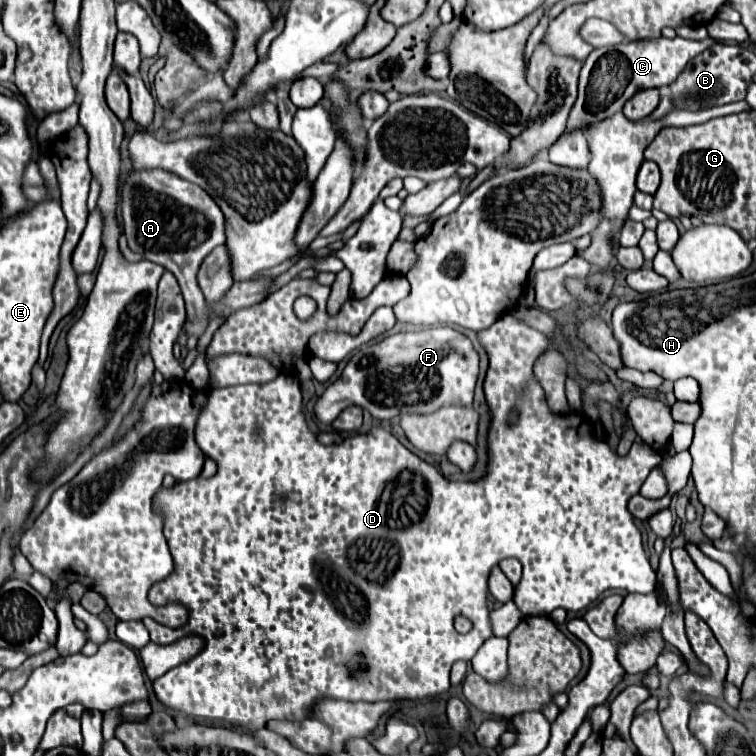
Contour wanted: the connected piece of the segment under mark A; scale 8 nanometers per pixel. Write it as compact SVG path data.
M129 169L129 173L125 177L121 177L121 219L123 219L123 235L127 237L127 243L131 247L131 251L141 253L145 259L165 265L177 279L183 291L183 299L185 299L185 307L187 307L187 323L185 323L185 333L189 337L203 337L209 319L205 315L205 299L203 293L197 285L197 269L201 265L201 261L211 253L213 247L223 245L225 243L225 233L223 233L223 213L217 207L217 203L207 195L207 191L203 191L199 185L189 183L181 177L177 177L175 173L169 171L161 171L161 169Z

